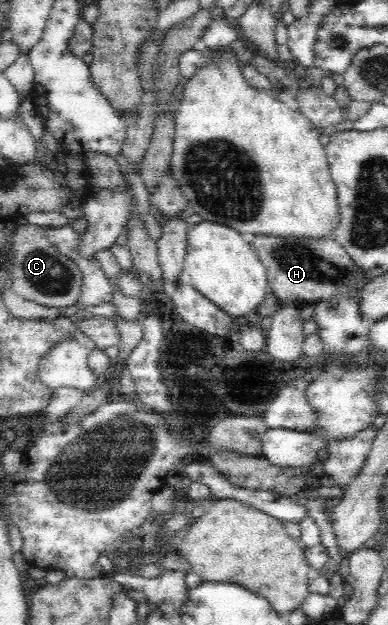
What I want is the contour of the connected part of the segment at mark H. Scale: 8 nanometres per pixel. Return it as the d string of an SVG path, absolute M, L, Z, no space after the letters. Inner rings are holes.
M255 236L250 246L265 265L268 287L281 305L293 305L301 310L309 304L341 297L353 297L358 305L365 285L369 282L367 270L357 266L333 237L327 240L308 240Z

